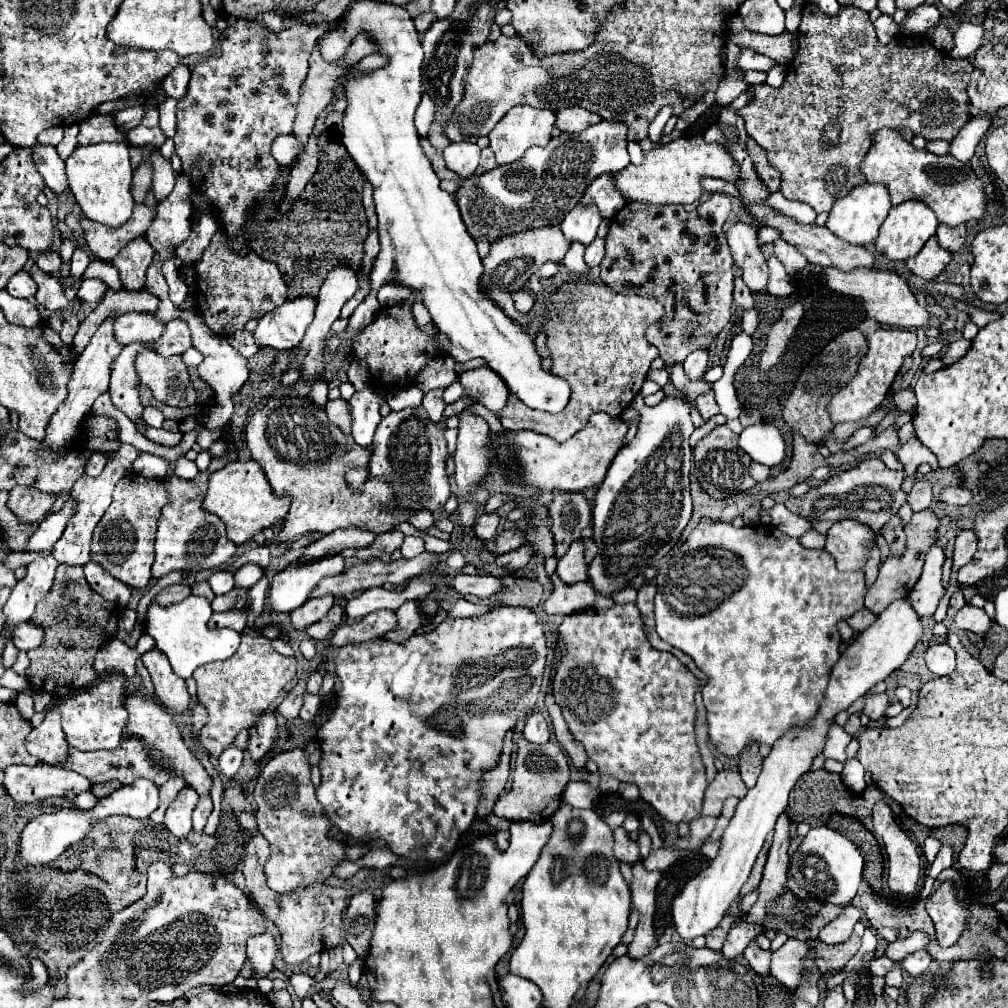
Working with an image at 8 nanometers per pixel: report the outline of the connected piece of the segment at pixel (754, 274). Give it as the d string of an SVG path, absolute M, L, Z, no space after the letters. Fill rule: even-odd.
M737 222L727 232L727 242L735 260L735 266L741 268L745 284L755 294L767 292L767 262L757 246L757 230L745 222Z

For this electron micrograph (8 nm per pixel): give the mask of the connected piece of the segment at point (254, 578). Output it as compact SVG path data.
M245 564L235 572L235 582L239 588L251 588L253 584L259 582L259 578L263 576L263 570L257 564Z

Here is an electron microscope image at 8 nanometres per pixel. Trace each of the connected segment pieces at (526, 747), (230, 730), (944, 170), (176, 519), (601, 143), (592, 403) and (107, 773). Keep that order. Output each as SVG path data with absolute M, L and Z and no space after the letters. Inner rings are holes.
M521 738L517 742L517 760L515 760L515 770L513 770L511 790L497 800L493 812L511 822L515 820L527 820L535 824L547 822L559 808L561 794L567 782L569 782L569 760L557 742L533 744Z
M241 636L241 644L229 660L211 662L201 666L193 676L197 682L197 698L205 704L209 712L209 722L199 732L201 746L211 756L221 756L221 752L235 740L235 736L255 722L255 714L267 710L267 704L279 696L285 684L297 672L295 656L281 656L273 650L265 636Z
M883 128L873 134L873 144L861 162L861 172L867 182L885 184L889 188L893 206L905 200L919 200L927 204L945 224L955 226L959 222L979 220L987 214L987 196L973 170L965 170L963 162L953 156L935 156L927 150L913 148L899 130Z
M169 476L163 484L169 494L169 502L159 518L153 578L161 578L175 570L191 574L197 570L219 568L231 562L237 556L237 546L227 540L223 520L217 514L203 510L203 496L199 494L199 488L191 480L183 480L177 476Z
M601 120L587 130L579 134L561 134L557 138L551 138L551 142L545 148L529 148L527 154L511 164L499 164L491 172L481 174L477 180L463 180L455 198L463 216L463 222L469 230L469 234L475 240L485 238L487 242L497 242L503 236L519 234L525 230L545 228L553 224L561 224L563 216L571 212L571 208L581 200L585 188L601 174L615 174L629 166L629 154L627 154L627 126L619 120Z
M575 280L565 286L561 286L557 292L549 294L549 300L545 302L547 318L543 322L543 330L547 332L547 344L551 352L551 372L557 376L565 376L571 382L571 400L567 408L559 414L547 414L527 408L521 400L515 400L515 396L509 396L507 406L499 414L503 428L507 430L535 430L539 434L547 434L559 442L571 438L583 424L587 424L589 416L593 412L607 412L611 418L619 418L621 412L635 400L635 396L641 390L641 384L645 380L645 374L653 362L653 358L659 354L653 344L649 344L643 336L647 324L653 324L663 316L663 306L657 300L647 300L641 296L625 296L617 294L607 284L595 284L589 280Z
M133 686L125 692L123 706L129 712L129 722L127 722L127 728L123 730L123 740L121 740L119 748L99 750L99 752L81 752L69 744L67 756L61 758L57 766L85 776L91 784L101 784L101 782L109 782L109 780L119 780L121 784L131 784L135 778L149 778L157 786L161 786L161 784L165 784L167 776L183 774L187 784L193 786L199 796L207 796L213 788L213 780L211 780L209 772L201 766L201 762L187 748L187 744L179 732L179 726L177 726L175 718L167 712L167 708L163 708L163 704L157 698L143 694L139 690L139 686Z

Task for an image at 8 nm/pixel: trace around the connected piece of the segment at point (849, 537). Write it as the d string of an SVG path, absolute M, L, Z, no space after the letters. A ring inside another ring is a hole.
M839 520L827 532L825 550L837 560L839 570L859 572L865 568L873 546L875 534L869 524L861 524L855 520Z

